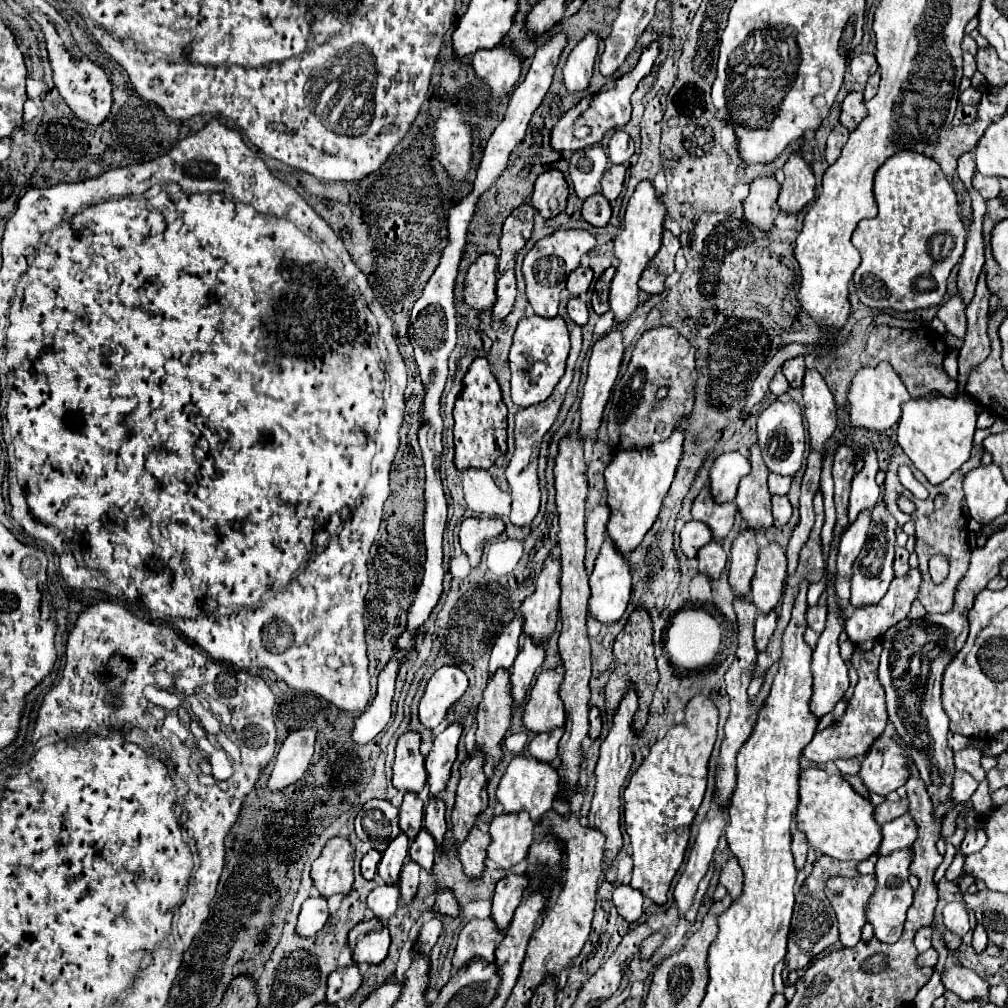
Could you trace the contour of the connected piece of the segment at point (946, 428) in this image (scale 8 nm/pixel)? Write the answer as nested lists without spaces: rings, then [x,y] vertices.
[[[936,397],[932,401],[926,399],[910,399],[902,405],[902,417],[898,421],[898,445],[902,451],[910,457],[910,461],[920,469],[930,483],[942,483],[946,481],[956,469],[962,467],[962,463],[968,461],[972,451],[972,437],[976,431],[976,403],[964,397],[948,399],[948,397]]]

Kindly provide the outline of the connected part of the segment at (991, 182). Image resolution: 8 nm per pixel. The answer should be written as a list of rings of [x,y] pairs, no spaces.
[[[974,171],[972,187],[974,187],[984,199],[992,199],[992,197],[996,197],[998,191],[1000,191],[996,177],[984,177],[984,175],[978,173],[978,171]]]

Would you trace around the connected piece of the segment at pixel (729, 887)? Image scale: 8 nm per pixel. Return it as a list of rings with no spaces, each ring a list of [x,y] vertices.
[[[730,859],[722,867],[722,871],[720,871],[720,885],[726,887],[726,891],[728,891],[728,895],[732,899],[740,897],[740,889],[744,889],[744,873],[742,873],[742,869],[740,869],[736,859]]]

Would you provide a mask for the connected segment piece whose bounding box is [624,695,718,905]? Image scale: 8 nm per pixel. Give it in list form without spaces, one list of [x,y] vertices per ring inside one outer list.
[[[702,695],[690,699],[684,721],[670,727],[668,733],[650,747],[650,755],[624,789],[624,821],[634,859],[630,885],[658,905],[666,903],[670,883],[684,861],[690,825],[706,791],[708,759],[716,743],[716,729],[718,709],[714,703]]]

